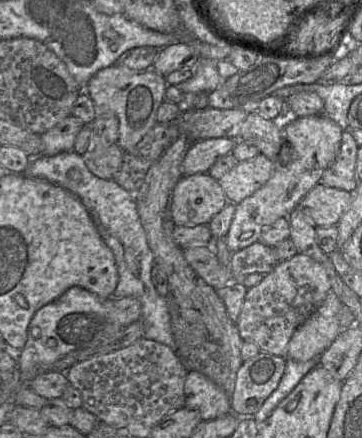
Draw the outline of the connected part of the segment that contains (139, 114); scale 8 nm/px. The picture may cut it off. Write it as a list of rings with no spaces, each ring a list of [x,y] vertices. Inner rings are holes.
[[[112,65],[96,72],[85,86],[84,92],[92,99],[97,115],[112,112],[116,116],[119,122],[117,144],[123,152],[128,152],[157,123],[157,110],[164,101],[167,84],[165,76],[153,68],[133,71]]]

